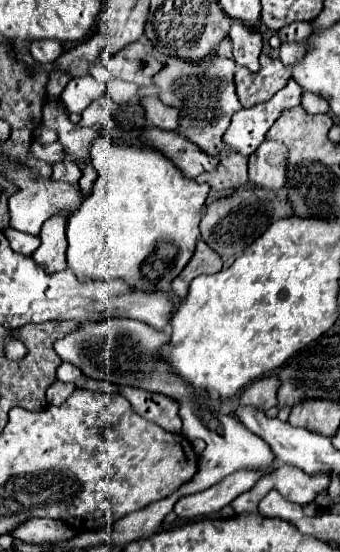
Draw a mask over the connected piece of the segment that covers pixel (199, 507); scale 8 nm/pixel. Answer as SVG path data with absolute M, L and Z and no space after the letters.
M242 469L236 471L232 475L228 475L226 479L222 479L220 483L182 497L176 505L174 505L174 513L182 519L194 519L200 515L208 515L208 513L216 513L222 507L230 505L238 495L254 489L254 483L258 483L258 479L266 475L266 471L262 469Z

